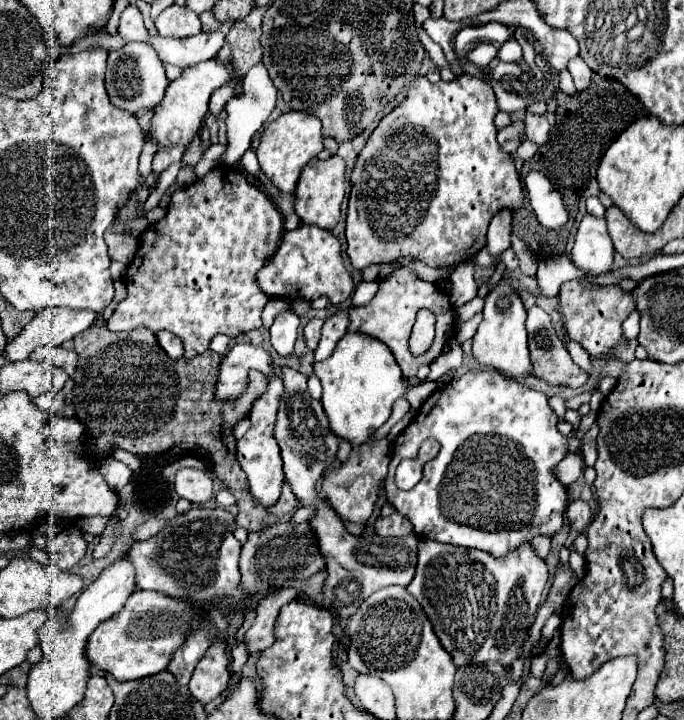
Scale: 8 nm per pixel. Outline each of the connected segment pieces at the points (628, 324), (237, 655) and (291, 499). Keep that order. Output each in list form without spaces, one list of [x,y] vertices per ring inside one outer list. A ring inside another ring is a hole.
[[[634,311],[634,313],[622,323],[622,331],[624,331],[624,339],[626,339],[626,341],[638,337],[638,321],[640,321],[640,315]]]
[[[240,639],[240,641],[232,647],[232,667],[234,667],[234,677],[232,677],[230,685],[236,683],[236,681],[240,679],[240,667],[246,663],[246,659],[248,659],[248,645],[246,645],[244,639]]]
[[[284,483],[280,501],[274,505],[274,509],[268,509],[268,511],[272,511],[272,513],[276,511],[276,515],[284,515],[284,513],[290,513],[290,511],[294,511],[296,507],[298,507],[298,501],[296,501],[294,493],[288,489],[288,483]]]

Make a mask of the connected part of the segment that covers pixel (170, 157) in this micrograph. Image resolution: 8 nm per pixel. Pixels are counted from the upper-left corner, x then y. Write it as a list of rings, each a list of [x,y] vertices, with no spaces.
[[[181,145],[172,147],[172,149],[162,149],[160,153],[156,153],[154,155],[154,161],[152,161],[152,169],[156,171],[156,173],[162,173],[166,167],[170,167],[172,163],[178,163],[181,160],[182,155],[185,151],[185,146]]]

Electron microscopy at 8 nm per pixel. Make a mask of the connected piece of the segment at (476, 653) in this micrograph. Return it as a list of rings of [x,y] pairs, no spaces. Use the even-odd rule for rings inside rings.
[[[420,539],[416,575],[406,589],[422,605],[424,613],[434,625],[434,633],[438,635],[442,647],[452,655],[456,667],[490,661],[508,665],[520,657],[520,647],[534,623],[546,581],[546,563],[532,551],[532,545],[526,545],[526,549],[520,549],[520,553],[510,553],[504,559],[496,559],[476,549],[460,549],[440,541]]]

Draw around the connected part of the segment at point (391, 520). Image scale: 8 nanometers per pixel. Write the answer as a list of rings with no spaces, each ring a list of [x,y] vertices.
[[[392,513],[388,519],[380,517],[376,521],[376,531],[384,537],[404,537],[404,535],[414,535],[412,523],[406,517],[400,517],[398,513]]]

